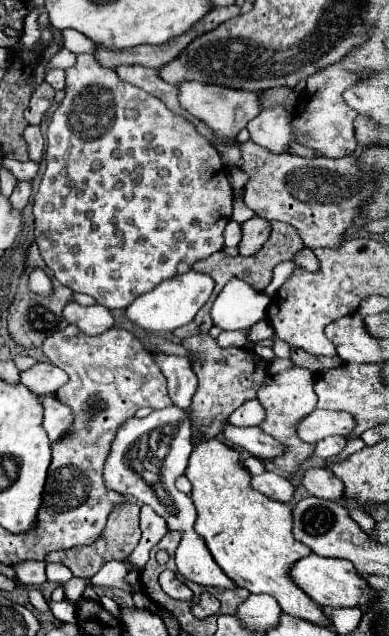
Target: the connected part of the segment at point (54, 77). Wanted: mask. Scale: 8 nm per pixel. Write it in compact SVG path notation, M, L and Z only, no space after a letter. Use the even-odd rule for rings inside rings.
M49 69L47 75L45 75L45 81L55 89L63 89L65 87L65 71L63 69Z

